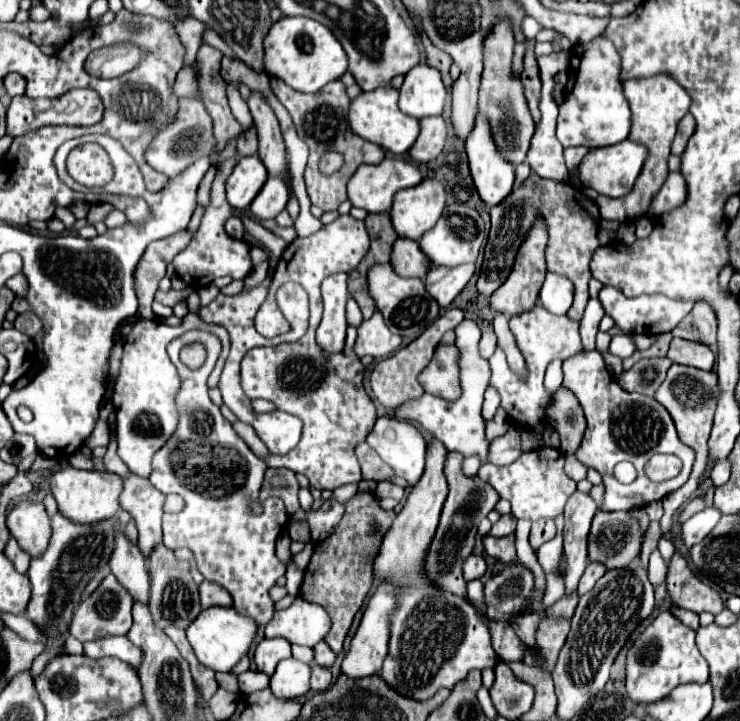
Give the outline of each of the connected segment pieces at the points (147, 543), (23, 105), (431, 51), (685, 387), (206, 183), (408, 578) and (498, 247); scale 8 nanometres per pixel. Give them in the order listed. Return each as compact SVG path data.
M131 474L125 480L125 488L121 494L121 508L127 510L139 530L139 550L147 556L151 556L151 548L155 544L161 544L161 516L163 516L163 500L165 494L161 494L147 478L139 478Z
M91 88L71 90L57 100L31 100L27 96L15 96L7 108L7 134L15 138L49 124L91 126L91 124L97 124L101 118L103 118L103 102L99 100L99 94Z
M423 34L423 46L425 46L425 54L427 54L427 64L433 66L433 68L437 68L437 70L441 72L441 76L443 76L445 86L451 88L451 86L453 86L453 78L451 78L451 74L449 74L449 66L453 64L451 56L449 56L447 52L439 50L437 46L433 46L431 40L429 40L425 34Z
M673 364L669 368L665 382L655 392L655 400L661 402L667 408L667 412L671 414L671 418L677 426L677 432L679 432L679 440L695 450L695 464L693 464L689 480L681 488L662 499L664 514L660 519L660 526L663 534L671 529L675 512L688 502L698 489L699 477L707 466L707 456L709 456L707 440L709 440L709 434L711 434L713 414L715 414L715 408L717 408L717 394L719 394L717 376L713 372L705 372L705 370L681 366L681 364Z
M211 164L211 168L207 170L207 174L203 176L201 184L199 184L199 192L197 192L197 204L199 206L209 206L209 198L211 198L211 184L215 180L215 174L217 174L217 168Z
M433 440L427 448L427 464L421 480L411 488L403 510L387 530L375 558L375 578L395 588L395 608L389 616L389 654L381 668L381 678L401 696L429 700L439 688L453 688L473 668L495 668L497 656L491 646L491 632L485 618L473 604L439 588L425 570L427 546L435 536L439 514L447 498L443 474L445 446Z
M535 172L525 180L523 186L515 188L503 204L497 204L491 208L491 232L485 246L485 260L481 268L481 276L477 280L477 290L485 296L491 296L511 274L515 256L519 246L523 244L525 236L533 228L533 224L543 218L549 230L549 244L547 244L547 268L555 274L567 276L574 286L574 300L567 316L571 320L583 318L583 310L589 300L587 282L591 280L589 272L589 260L593 252L599 248L597 230L601 224L597 204L589 200L579 188L575 188L569 182L557 182L557 180L543 180L541 176L535 176Z

